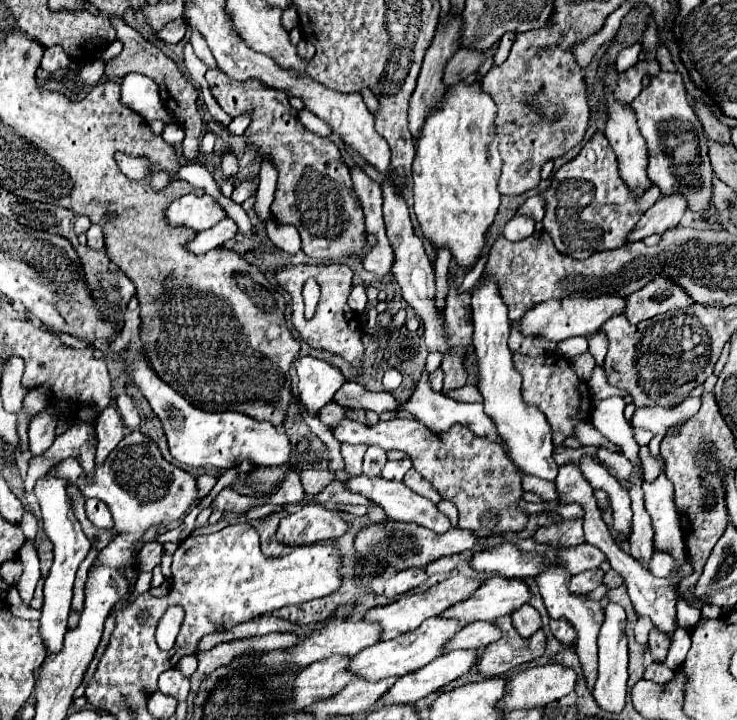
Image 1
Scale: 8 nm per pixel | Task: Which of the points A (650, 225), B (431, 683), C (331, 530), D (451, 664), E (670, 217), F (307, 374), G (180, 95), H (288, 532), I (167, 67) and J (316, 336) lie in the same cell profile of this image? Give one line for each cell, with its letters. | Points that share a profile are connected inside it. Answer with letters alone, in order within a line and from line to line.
A E
B D
C H
F
G I
J

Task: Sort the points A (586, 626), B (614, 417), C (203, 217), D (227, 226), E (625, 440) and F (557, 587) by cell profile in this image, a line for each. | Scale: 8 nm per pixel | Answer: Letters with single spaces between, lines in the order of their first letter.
A F
B E
C
D

